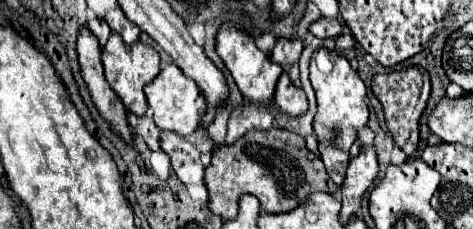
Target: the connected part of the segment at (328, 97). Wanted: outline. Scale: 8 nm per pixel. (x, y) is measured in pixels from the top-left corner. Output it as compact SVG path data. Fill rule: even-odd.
M325 50L313 54L311 66L309 66L309 80L317 96L317 114L313 118L313 130L319 140L319 154L327 168L329 178L341 186L345 180L347 164L349 164L349 148L357 140L357 130L363 128L369 118L369 108L365 102L367 88L363 80L359 78L359 74L349 66L349 60L345 56L339 56L335 52L325 52ZM321 54L325 54L327 60L331 62L331 70L317 66L315 56L321 56Z

